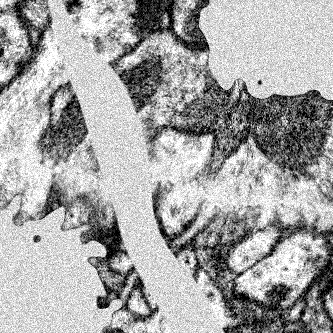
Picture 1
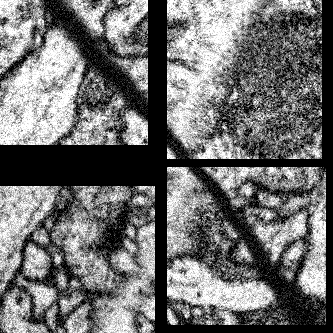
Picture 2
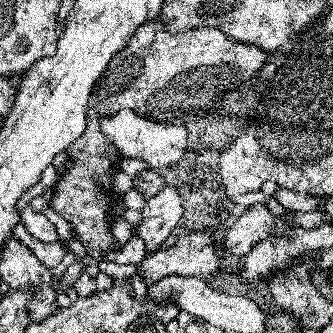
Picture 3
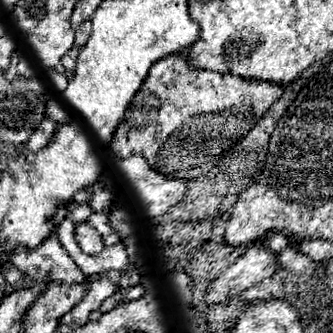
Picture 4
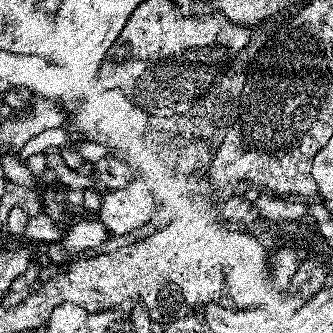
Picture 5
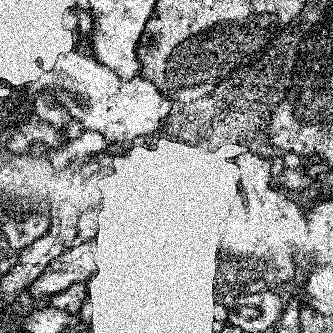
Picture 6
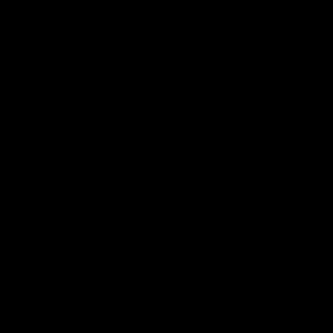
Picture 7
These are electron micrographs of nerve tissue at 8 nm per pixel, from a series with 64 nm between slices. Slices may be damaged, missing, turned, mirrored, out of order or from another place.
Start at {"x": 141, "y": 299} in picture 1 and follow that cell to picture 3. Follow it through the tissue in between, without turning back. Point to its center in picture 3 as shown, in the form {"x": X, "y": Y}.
{"x": 162, "y": 215}

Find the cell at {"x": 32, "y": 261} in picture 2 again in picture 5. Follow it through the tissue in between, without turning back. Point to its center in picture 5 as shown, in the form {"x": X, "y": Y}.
{"x": 18, "y": 219}

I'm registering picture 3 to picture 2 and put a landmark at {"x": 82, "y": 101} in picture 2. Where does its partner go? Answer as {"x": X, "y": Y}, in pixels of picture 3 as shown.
{"x": 86, "y": 107}

